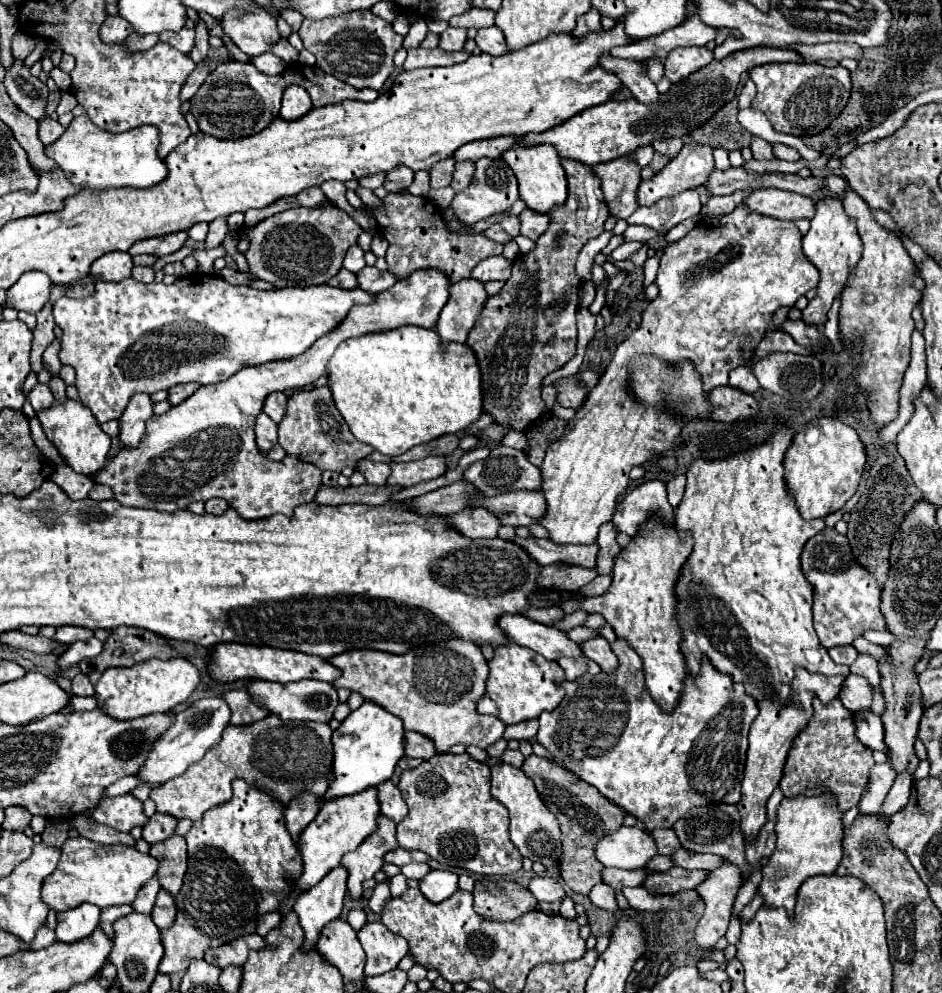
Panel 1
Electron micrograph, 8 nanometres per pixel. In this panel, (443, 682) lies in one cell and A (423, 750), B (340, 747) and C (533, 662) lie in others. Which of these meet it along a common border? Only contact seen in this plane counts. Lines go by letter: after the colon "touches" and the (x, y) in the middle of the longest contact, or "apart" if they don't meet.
A: touches (428, 739)
B: touches (388, 711)
C: touches (483, 697)

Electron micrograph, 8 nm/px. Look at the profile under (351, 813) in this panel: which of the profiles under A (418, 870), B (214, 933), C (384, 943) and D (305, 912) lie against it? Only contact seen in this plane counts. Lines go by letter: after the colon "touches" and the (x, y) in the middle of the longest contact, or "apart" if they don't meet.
A: apart
B: touches (302, 867)
C: apart
D: touches (320, 880)

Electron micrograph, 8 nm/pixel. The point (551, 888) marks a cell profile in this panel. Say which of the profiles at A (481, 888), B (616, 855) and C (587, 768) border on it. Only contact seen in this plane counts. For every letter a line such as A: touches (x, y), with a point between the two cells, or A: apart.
A: touches (532, 894)
B: apart
C: apart

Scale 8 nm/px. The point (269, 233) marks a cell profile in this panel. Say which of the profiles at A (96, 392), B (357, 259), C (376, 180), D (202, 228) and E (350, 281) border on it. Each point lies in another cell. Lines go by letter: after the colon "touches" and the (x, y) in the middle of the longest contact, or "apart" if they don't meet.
A: touches (301, 287)
B: touches (345, 254)
C: apart
D: apart
E: touches (334, 276)

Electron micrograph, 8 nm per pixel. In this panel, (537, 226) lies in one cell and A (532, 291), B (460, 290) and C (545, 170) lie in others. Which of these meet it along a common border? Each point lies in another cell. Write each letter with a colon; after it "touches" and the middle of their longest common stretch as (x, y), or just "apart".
A: touches (545, 229)
B: apart
C: touches (536, 212)

